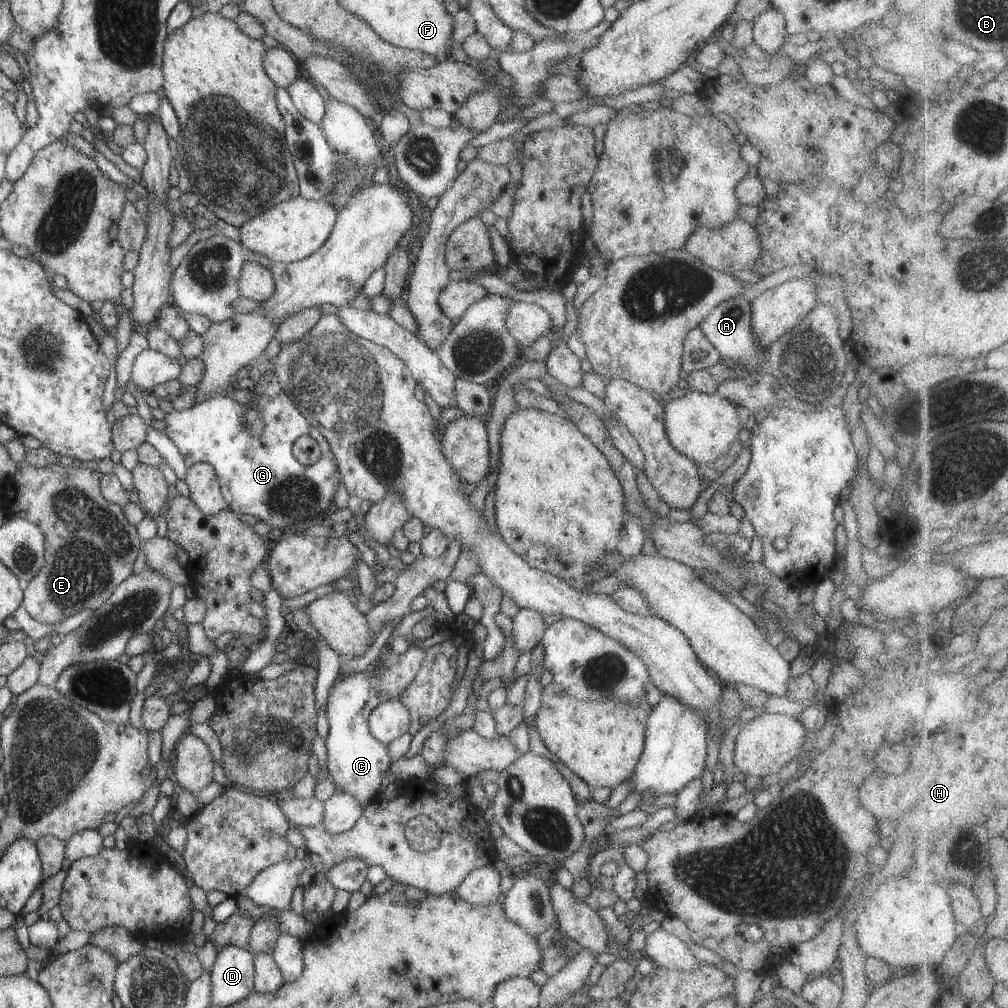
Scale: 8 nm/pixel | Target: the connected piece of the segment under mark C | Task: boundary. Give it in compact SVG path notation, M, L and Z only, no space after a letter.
M409 645L405 652L397 654L391 649L381 647L378 659L371 663L370 671L356 670L354 673L334 678L328 688L324 714L328 720L328 735L324 739L326 746L326 768L333 782L341 786L342 792L354 796L362 808L371 800L376 800L379 785L390 777L386 744L380 743L370 735L368 727L369 713L380 703L398 694L417 674L424 657L425 648Z

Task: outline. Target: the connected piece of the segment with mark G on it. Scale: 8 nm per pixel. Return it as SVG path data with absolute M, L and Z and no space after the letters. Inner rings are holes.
M271 372L261 373L261 380L256 384L253 383L247 389L259 395L255 406L247 409L255 409L261 415L261 420L265 425L261 436L251 437L243 431L241 415L247 409L226 396L215 396L201 403L193 404L182 411L172 410L165 413L162 419L166 424L165 435L176 446L177 452L183 456L186 467L203 461L214 468L227 508L234 513L255 516L272 528L287 528L287 526L301 528L304 525L314 523L315 520L327 513L327 505L331 502L341 478L335 457L328 447L328 442L315 427L307 424L289 397L281 390L278 380ZM302 434L310 436L317 442L320 450L320 459L317 462L300 464L299 460L291 455L293 442Z

